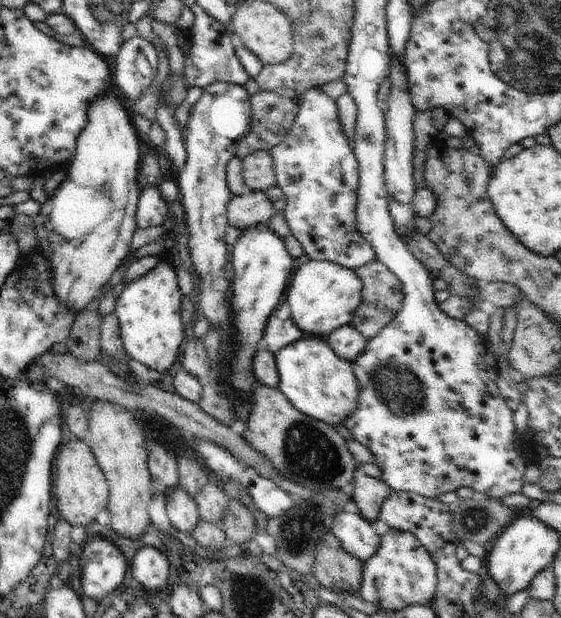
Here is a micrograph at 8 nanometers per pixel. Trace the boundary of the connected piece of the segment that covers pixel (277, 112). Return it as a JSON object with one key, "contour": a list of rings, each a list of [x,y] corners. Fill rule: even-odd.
{"contour":[[[274,91],[252,95],[250,132],[239,141],[235,156],[244,160],[257,150],[270,152],[286,138],[298,113],[298,101],[279,97]]]}

